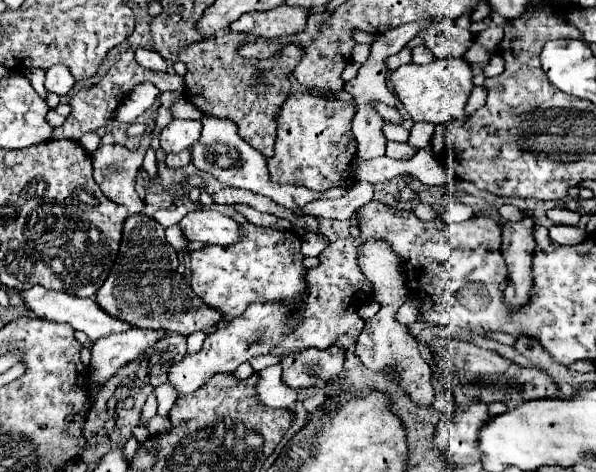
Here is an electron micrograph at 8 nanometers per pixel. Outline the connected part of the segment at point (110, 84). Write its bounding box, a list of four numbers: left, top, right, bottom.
[54,50,184,142]

